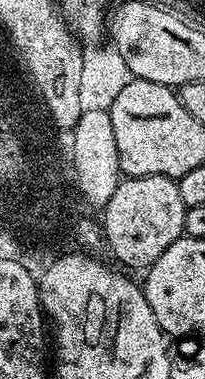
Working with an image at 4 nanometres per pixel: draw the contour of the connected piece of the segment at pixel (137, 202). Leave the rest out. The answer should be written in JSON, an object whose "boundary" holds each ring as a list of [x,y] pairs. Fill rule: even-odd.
{"boundary":[[[163,175],[125,176],[102,210],[102,226],[111,256],[116,256],[125,265],[125,270],[147,271],[170,243],[185,236],[185,212],[182,195],[178,195],[173,178]]]}

